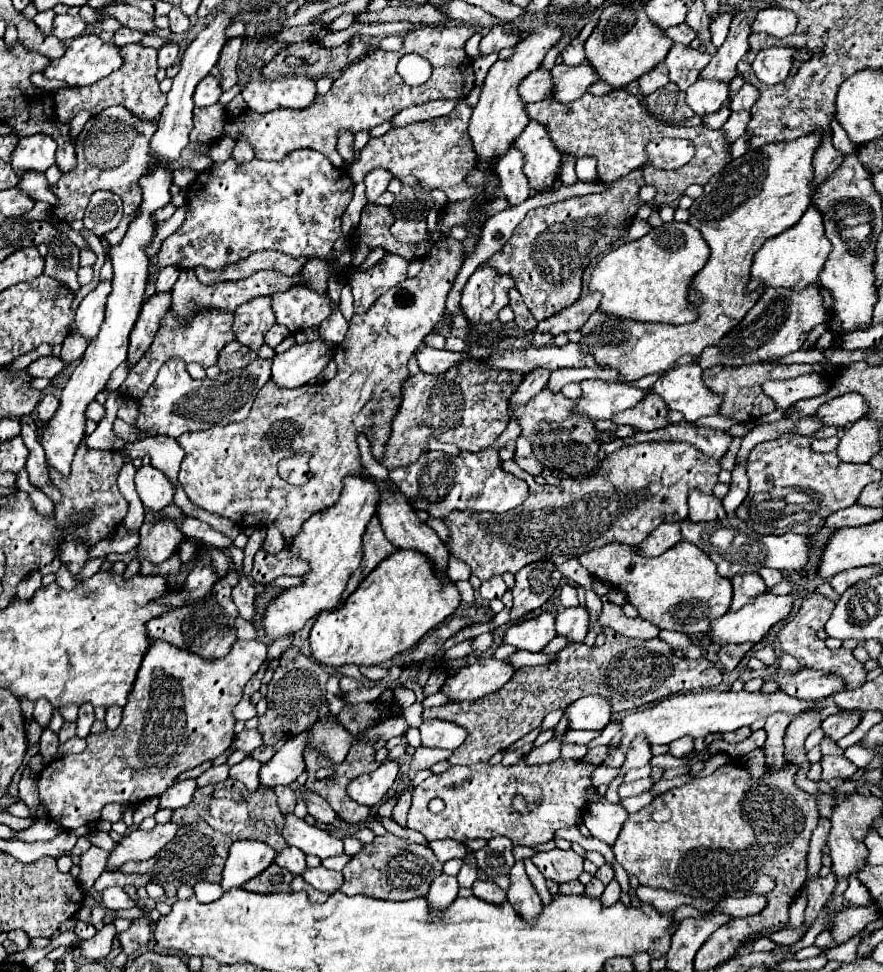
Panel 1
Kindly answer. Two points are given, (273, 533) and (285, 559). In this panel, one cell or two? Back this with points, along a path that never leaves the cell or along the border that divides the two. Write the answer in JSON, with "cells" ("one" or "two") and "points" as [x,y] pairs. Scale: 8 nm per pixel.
{"cells":"two","points":[[262,549],[270,551],[271,553],[278,553],[287,544],[287,541]]}

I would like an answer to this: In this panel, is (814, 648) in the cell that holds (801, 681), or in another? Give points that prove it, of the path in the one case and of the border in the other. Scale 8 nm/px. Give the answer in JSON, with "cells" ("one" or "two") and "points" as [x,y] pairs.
{"cells":"two","points":[[801,669],[807,668],[814,670],[823,670],[824,672],[830,674],[837,674],[846,681],[845,689]]}

